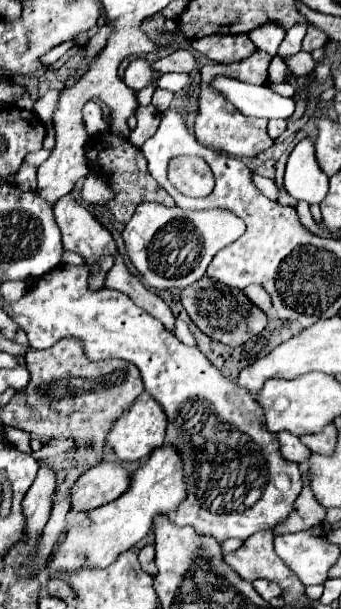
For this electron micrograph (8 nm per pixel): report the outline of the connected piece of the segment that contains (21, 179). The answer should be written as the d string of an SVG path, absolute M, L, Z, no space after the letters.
M23 164L21 170L17 172L17 184L19 184L19 188L23 188L23 190L35 190L37 188L35 174L37 174L37 168Z

